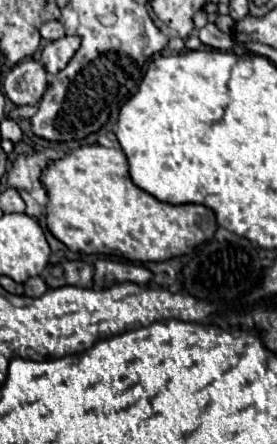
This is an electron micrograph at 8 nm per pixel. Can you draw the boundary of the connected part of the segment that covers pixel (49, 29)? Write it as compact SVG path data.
M53 20L53 22L47 22L47 24L41 26L41 36L43 36L45 40L49 40L49 42L51 42L51 40L59 40L59 38L65 36L65 28L63 28L61 22Z

